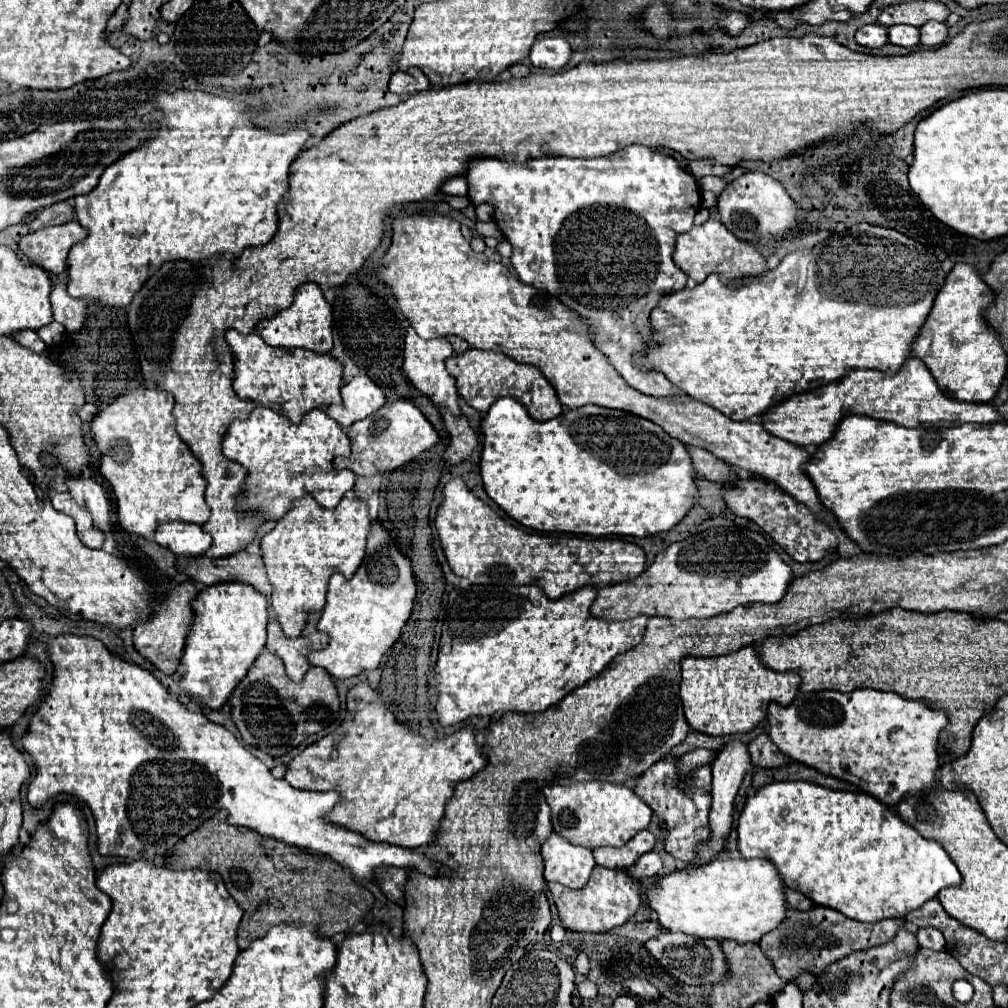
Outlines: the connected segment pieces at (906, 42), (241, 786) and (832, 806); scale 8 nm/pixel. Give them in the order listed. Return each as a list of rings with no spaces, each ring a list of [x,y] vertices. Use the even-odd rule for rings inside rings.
[[[891,26],[889,28],[889,42],[905,48],[915,48],[919,46],[919,28],[915,26]]]
[[[59,634],[51,638],[45,648],[53,664],[51,688],[33,714],[29,730],[21,738],[23,748],[31,754],[37,768],[35,778],[29,784],[27,800],[31,806],[39,808],[57,794],[79,796],[89,804],[95,816],[101,854],[153,860],[173,848],[177,840],[193,832],[215,812],[227,810],[229,824],[251,828],[291,846],[321,852],[343,868],[349,868],[359,878],[371,878],[381,864],[415,868],[429,876],[443,872],[443,868],[433,866],[423,852],[371,842],[357,832],[327,824],[325,816],[341,800],[337,792],[295,790],[285,780],[273,778],[271,770],[243,748],[227,728],[209,722],[201,712],[191,712],[173,698],[149,670],[109,652],[101,640],[91,636]]]
[[[787,780],[787,782],[771,782],[765,788],[759,788],[753,796],[749,796],[747,802],[745,802],[745,806],[743,806],[743,810],[741,810],[739,822],[737,822],[737,836],[739,836],[737,846],[739,846],[739,852],[743,854],[743,858],[749,858],[749,860],[751,858],[765,858],[765,860],[769,860],[771,864],[775,864],[775,868],[779,872],[779,878],[783,880],[785,886],[789,886],[789,888],[805,894],[815,904],[839,910],[847,918],[853,918],[853,920],[859,920],[859,922],[879,922],[883,918],[903,918],[907,912],[917,910],[927,900],[935,898],[939,890],[943,890],[947,886],[955,886],[955,884],[961,882],[961,874],[959,874],[957,866],[953,864],[953,860],[949,858],[949,854],[941,848],[941,844],[933,842],[933,840],[927,840],[921,834],[917,834],[915,828],[911,828],[909,824],[905,824],[895,812],[891,812],[877,798],[873,798],[869,794],[863,794],[863,792],[855,794],[855,792],[829,790],[829,788],[823,788],[823,786],[805,782],[805,780],[797,780],[797,782],[791,782],[791,780]]]

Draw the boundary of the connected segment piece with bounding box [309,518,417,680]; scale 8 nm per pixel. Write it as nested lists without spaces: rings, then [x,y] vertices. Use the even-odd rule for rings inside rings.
[[[375,518],[371,522],[371,534],[367,536],[367,554],[355,576],[346,580],[337,572],[329,579],[327,604],[321,610],[317,628],[327,632],[331,642],[325,650],[311,652],[309,662],[325,668],[335,680],[345,680],[363,670],[377,668],[383,654],[397,642],[401,628],[411,616],[417,594],[411,560],[407,560],[407,556],[389,542],[389,532],[381,526],[379,518]]]

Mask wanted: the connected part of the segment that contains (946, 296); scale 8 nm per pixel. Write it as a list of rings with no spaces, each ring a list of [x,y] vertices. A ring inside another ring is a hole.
[[[955,264],[953,270],[947,274],[945,284],[941,286],[933,308],[921,326],[919,336],[913,340],[913,354],[925,362],[929,372],[933,374],[937,386],[941,392],[951,394],[951,398],[961,402],[975,402],[975,404],[987,404],[993,400],[993,396],[999,390],[999,384],[1007,372],[1007,354],[999,342],[999,336],[987,326],[983,320],[983,310],[993,302],[993,290],[979,278],[973,266],[969,264]]]

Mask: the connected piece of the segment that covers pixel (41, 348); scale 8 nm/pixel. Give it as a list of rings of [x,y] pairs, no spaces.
[[[21,330],[21,332],[15,332],[15,334],[13,334],[13,340],[19,342],[21,346],[33,350],[33,352],[39,352],[39,354],[45,352],[45,342],[37,336],[35,330]]]

